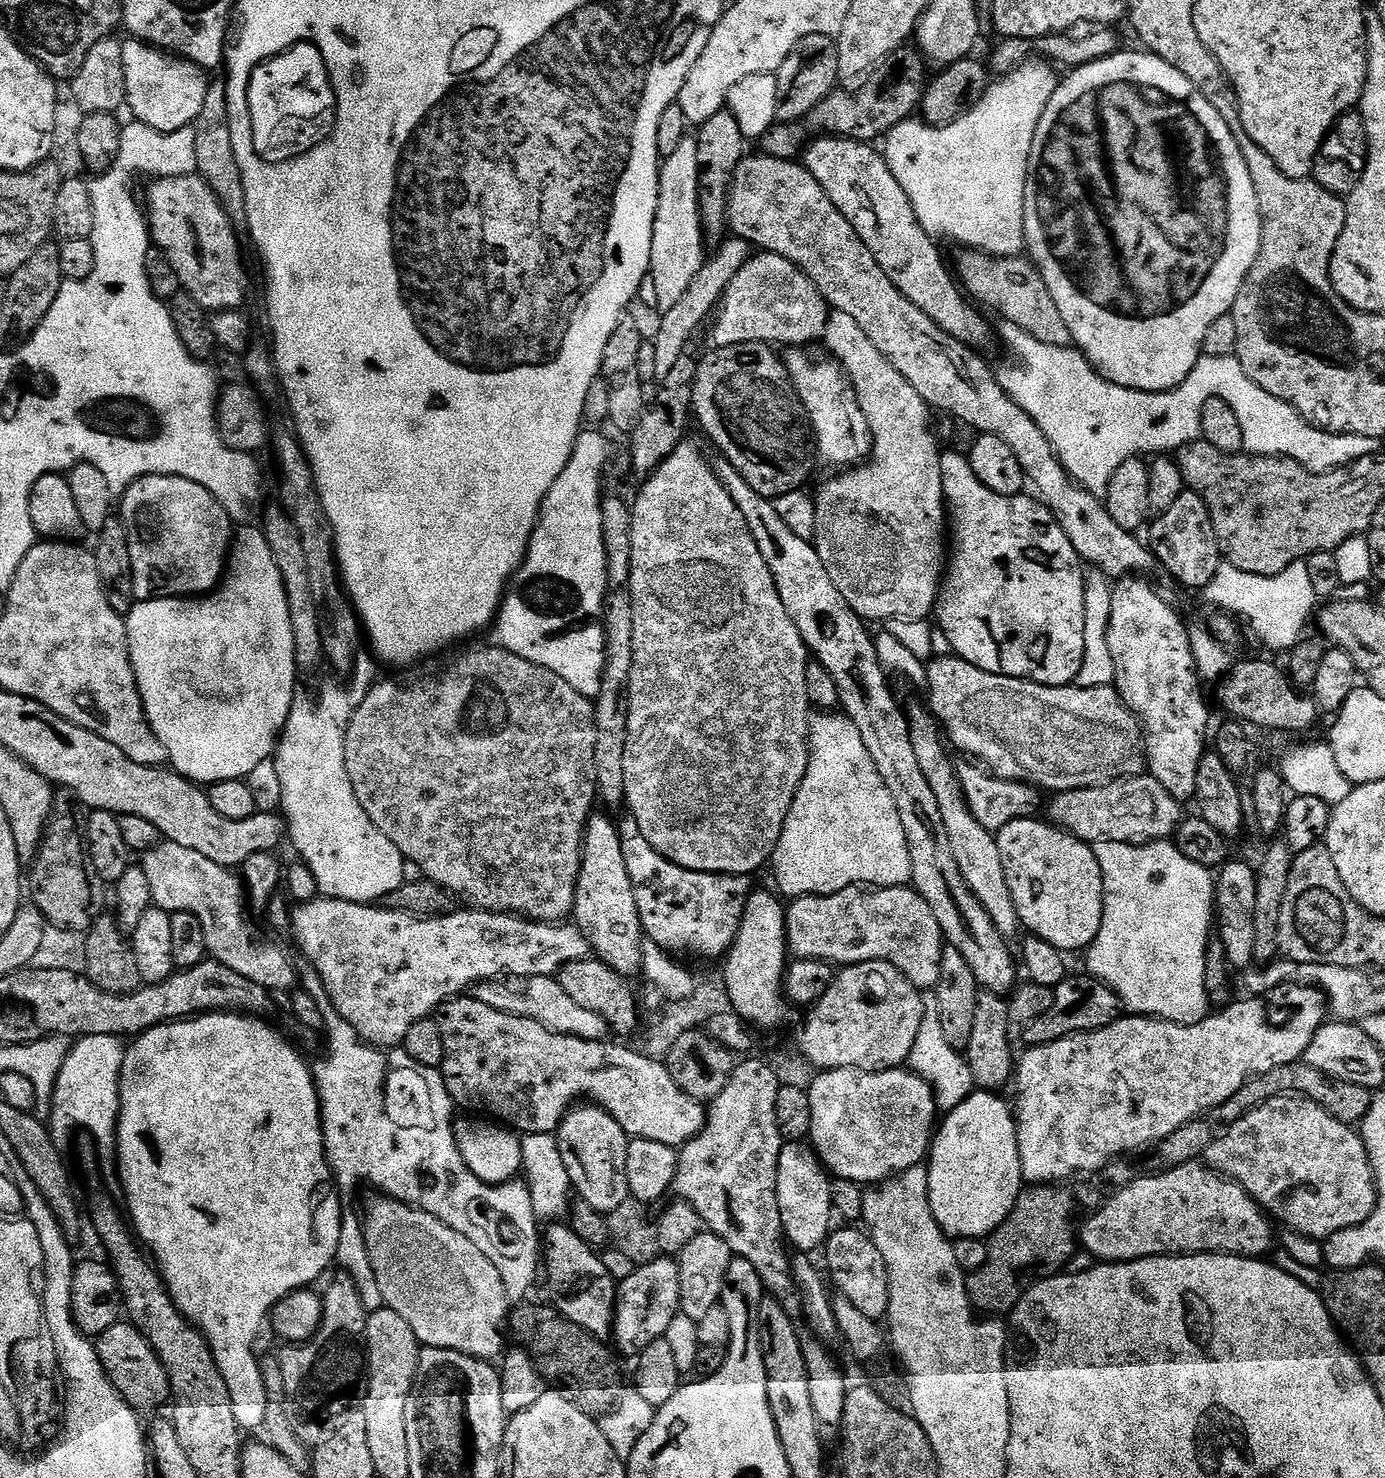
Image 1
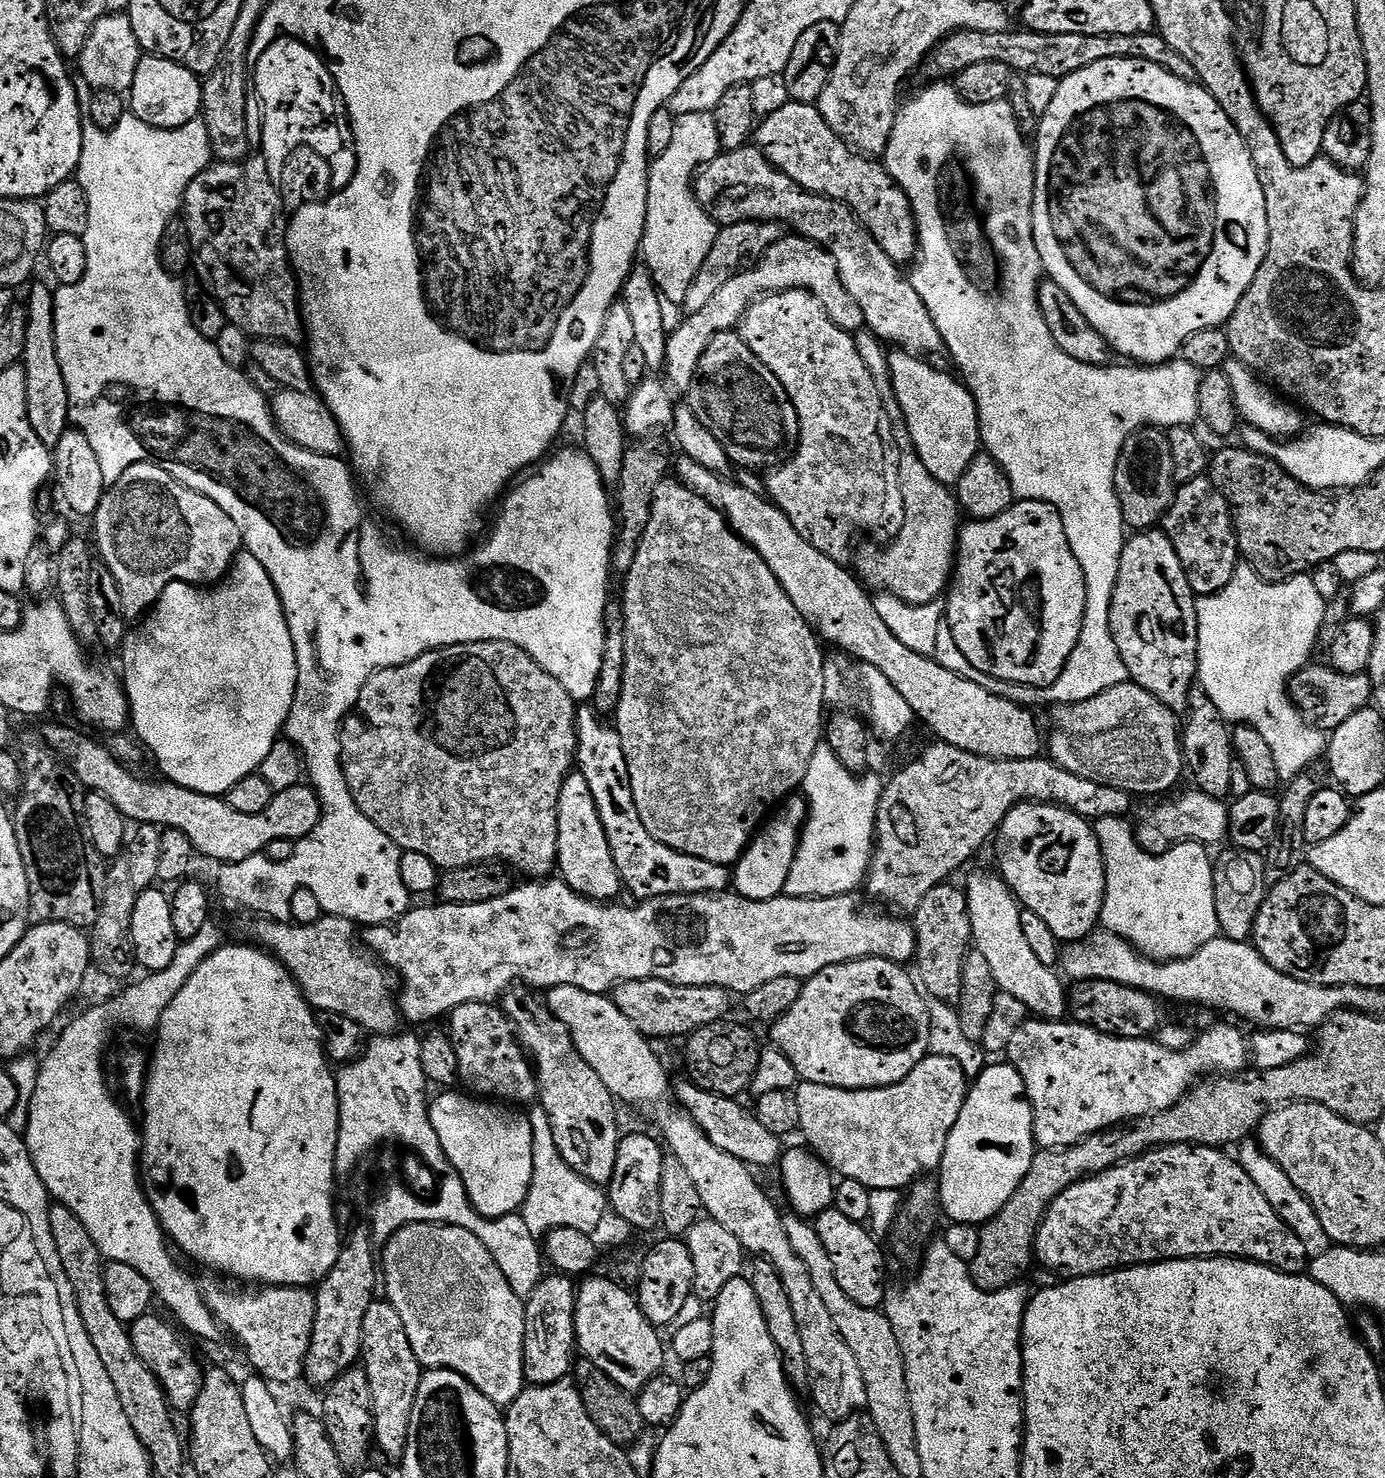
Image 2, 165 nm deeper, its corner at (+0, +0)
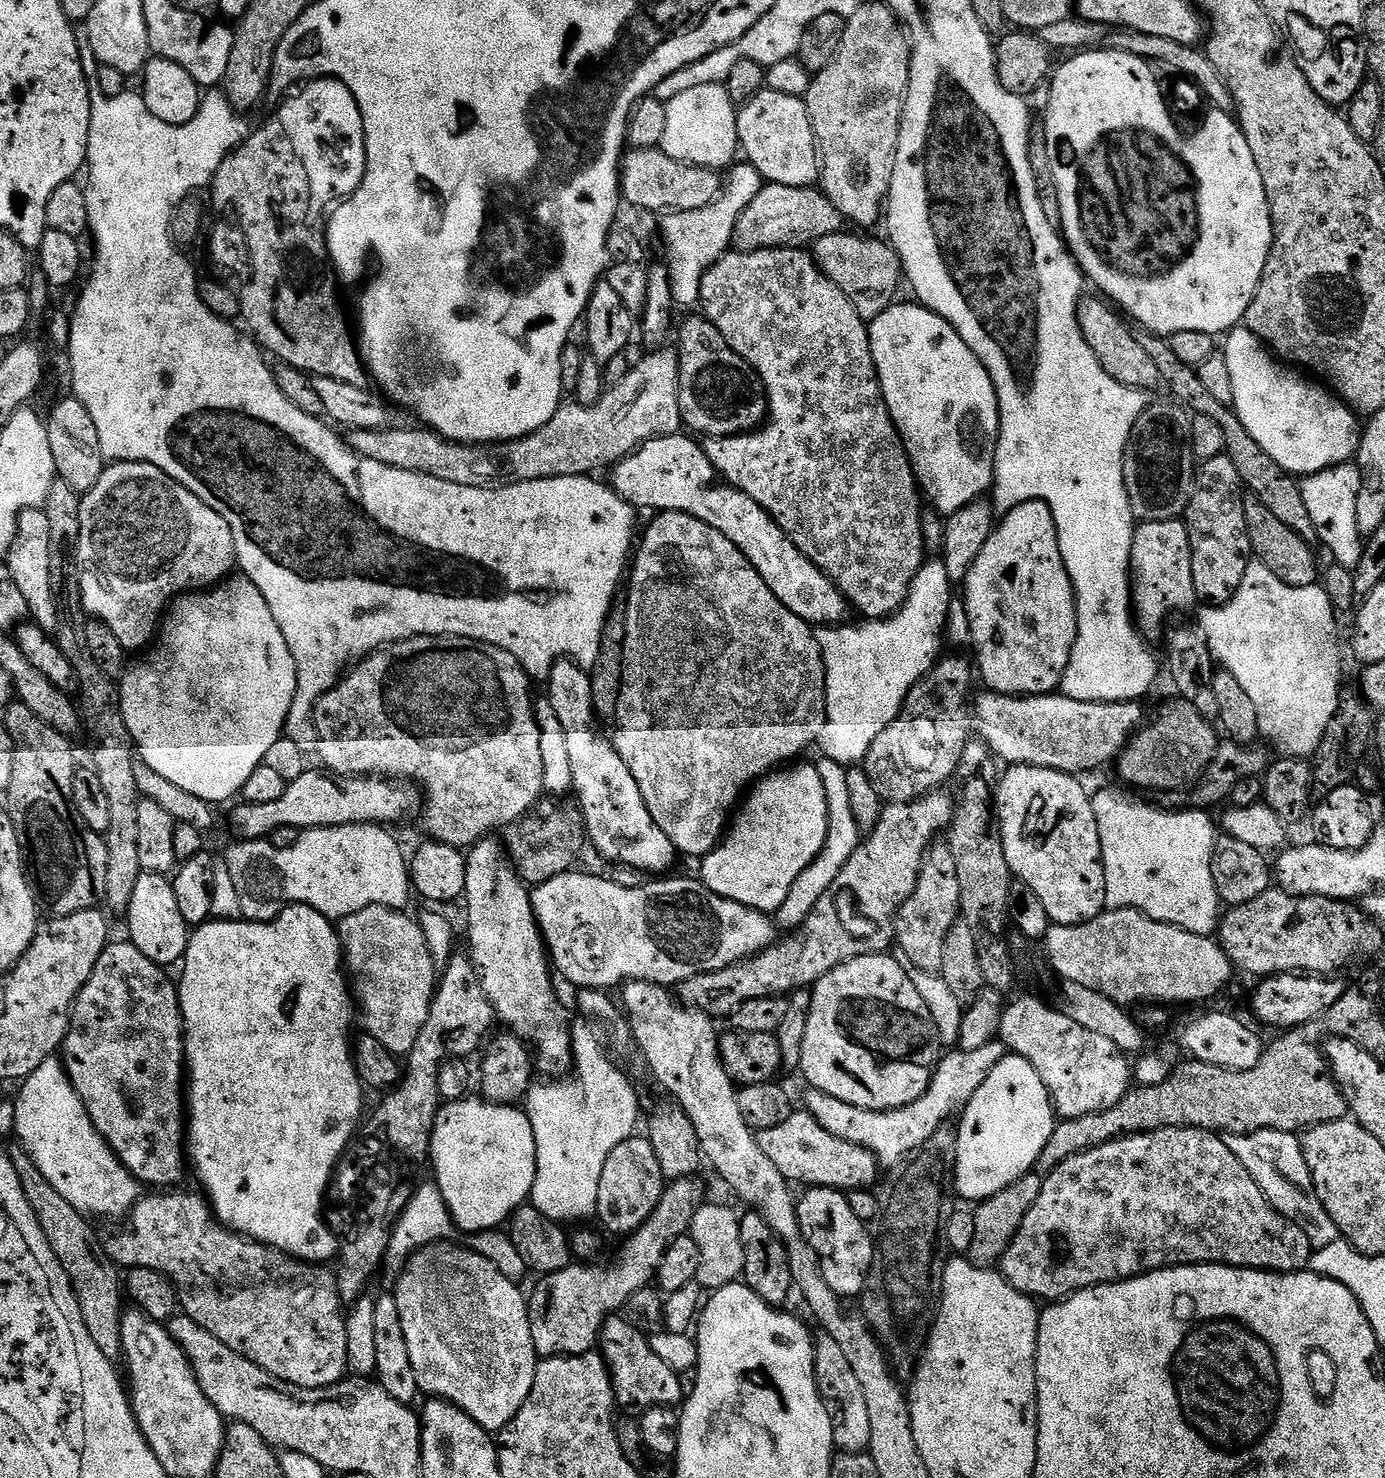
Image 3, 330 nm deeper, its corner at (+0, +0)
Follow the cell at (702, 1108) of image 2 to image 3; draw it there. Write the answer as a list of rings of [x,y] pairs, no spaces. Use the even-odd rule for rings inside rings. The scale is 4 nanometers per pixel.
[[[806,1110],[793,1111],[792,1116],[782,1122],[782,1126],[762,1130],[756,1141],[758,1146],[762,1146],[762,1154],[766,1154],[766,1158],[778,1166],[778,1174],[782,1174],[793,1185],[839,1188],[847,1194],[871,1189],[877,1183],[876,1156],[862,1146],[854,1146],[854,1142],[846,1142],[830,1134],[830,1130],[823,1128]]]

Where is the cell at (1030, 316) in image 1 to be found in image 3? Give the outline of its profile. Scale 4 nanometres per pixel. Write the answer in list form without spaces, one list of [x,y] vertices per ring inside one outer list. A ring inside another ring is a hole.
[[[1096,294],[1085,295],[1076,310],[1076,318],[1082,332],[1082,338],[1086,340],[1090,350],[1098,358],[1102,370],[1106,370],[1106,374],[1110,374],[1110,378],[1122,382],[1122,386],[1141,390],[1149,390],[1148,388],[1161,383],[1153,359],[1138,346],[1132,328],[1111,303],[1105,302]]]

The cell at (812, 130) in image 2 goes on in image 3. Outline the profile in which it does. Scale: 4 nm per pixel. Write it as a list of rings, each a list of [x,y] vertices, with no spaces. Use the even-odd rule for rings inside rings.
[[[763,90],[756,96],[750,97],[744,104],[739,105],[736,113],[736,138],[739,147],[742,149],[742,156],[745,156],[747,163],[758,170],[758,174],[764,177],[765,181],[770,184],[781,184],[782,186],[794,186],[795,188],[810,188],[819,181],[820,178],[820,153],[816,151],[816,139],[814,138],[814,126],[810,126],[808,117],[807,103],[801,97],[791,96],[790,94],[778,94]]]

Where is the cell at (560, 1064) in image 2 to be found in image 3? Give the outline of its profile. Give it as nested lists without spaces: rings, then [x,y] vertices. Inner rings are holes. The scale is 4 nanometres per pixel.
[[[496,838],[479,840],[466,856],[466,884],[462,904],[468,907],[468,944],[472,947],[470,959],[482,990],[486,990],[486,998],[495,1012],[495,1019],[499,1023],[501,1020],[507,1031],[530,1046],[535,1071],[539,1075],[541,1072],[544,1078],[566,1077],[573,1070],[570,1015],[560,1005],[556,988],[552,985],[550,957],[532,910],[529,885],[513,870],[512,861],[508,859],[501,841],[499,844],[492,839]]]

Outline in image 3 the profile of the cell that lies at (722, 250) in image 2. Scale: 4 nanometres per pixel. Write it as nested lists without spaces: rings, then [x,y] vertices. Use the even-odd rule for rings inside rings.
[[[765,183],[761,190],[740,212],[738,222],[734,226],[732,243],[741,252],[753,252],[759,248],[803,248],[826,238],[830,234],[841,231],[846,221],[819,187],[795,188],[781,184]]]

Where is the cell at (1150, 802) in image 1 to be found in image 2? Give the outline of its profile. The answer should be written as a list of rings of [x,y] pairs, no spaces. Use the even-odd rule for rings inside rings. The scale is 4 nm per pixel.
[[[1191,791],[1184,792],[1181,796],[1157,799],[1149,803],[1152,804],[1149,808],[1141,810],[1140,821],[1135,821],[1134,831],[1136,841],[1144,851],[1152,856],[1160,856],[1176,844],[1213,846],[1212,844],[1220,843],[1223,845],[1228,840],[1229,805],[1223,799],[1208,796],[1205,792]]]

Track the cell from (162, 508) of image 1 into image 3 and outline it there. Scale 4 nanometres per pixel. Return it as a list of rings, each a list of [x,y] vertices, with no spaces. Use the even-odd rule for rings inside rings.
[[[112,462],[105,467],[102,478],[98,478],[96,485],[90,491],[83,493],[80,501],[80,537],[74,553],[74,567],[80,586],[80,602],[83,611],[91,619],[100,621],[112,630],[114,638],[118,638],[118,642],[122,642],[124,649],[140,648],[139,650],[144,650],[153,643],[166,609],[177,596],[193,590],[207,590],[221,583],[237,567],[234,534],[230,534],[230,526],[226,522],[226,518],[222,518],[222,514],[210,510],[210,506],[206,506],[206,502],[202,502],[202,498],[198,498],[193,492],[186,490],[186,486],[182,486],[174,478],[170,478],[165,472],[158,470],[158,466]]]

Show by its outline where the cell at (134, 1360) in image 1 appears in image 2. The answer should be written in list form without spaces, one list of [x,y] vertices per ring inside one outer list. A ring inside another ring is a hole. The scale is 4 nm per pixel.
[[[149,1314],[132,1323],[130,1331],[134,1350],[138,1350],[138,1358],[142,1358],[142,1362],[146,1362],[146,1366],[150,1366],[150,1370],[158,1378],[158,1382],[164,1388],[164,1393],[168,1396],[169,1405],[177,1413],[188,1414],[191,1413],[194,1402],[198,1402],[205,1369],[200,1368],[195,1354],[188,1349],[187,1342],[189,1343],[189,1341],[181,1335],[177,1325],[165,1320],[160,1316],[155,1316],[155,1314]]]

